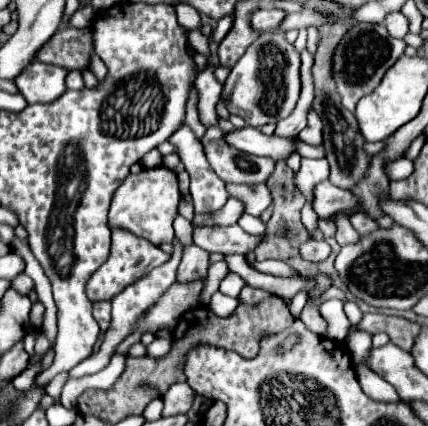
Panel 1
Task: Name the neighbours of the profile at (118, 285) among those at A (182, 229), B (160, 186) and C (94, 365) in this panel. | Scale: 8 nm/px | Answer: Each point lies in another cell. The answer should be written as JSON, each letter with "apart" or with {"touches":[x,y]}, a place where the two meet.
{"A":"apart","B":{"touches":[135,234]},"C":{"touches":[140,277]}}

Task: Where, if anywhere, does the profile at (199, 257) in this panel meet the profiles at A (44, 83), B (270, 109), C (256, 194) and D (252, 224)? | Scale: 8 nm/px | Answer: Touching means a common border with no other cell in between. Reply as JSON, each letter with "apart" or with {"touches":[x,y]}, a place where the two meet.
{"A":"apart","B":"apart","C":"apart","D":"apart"}

